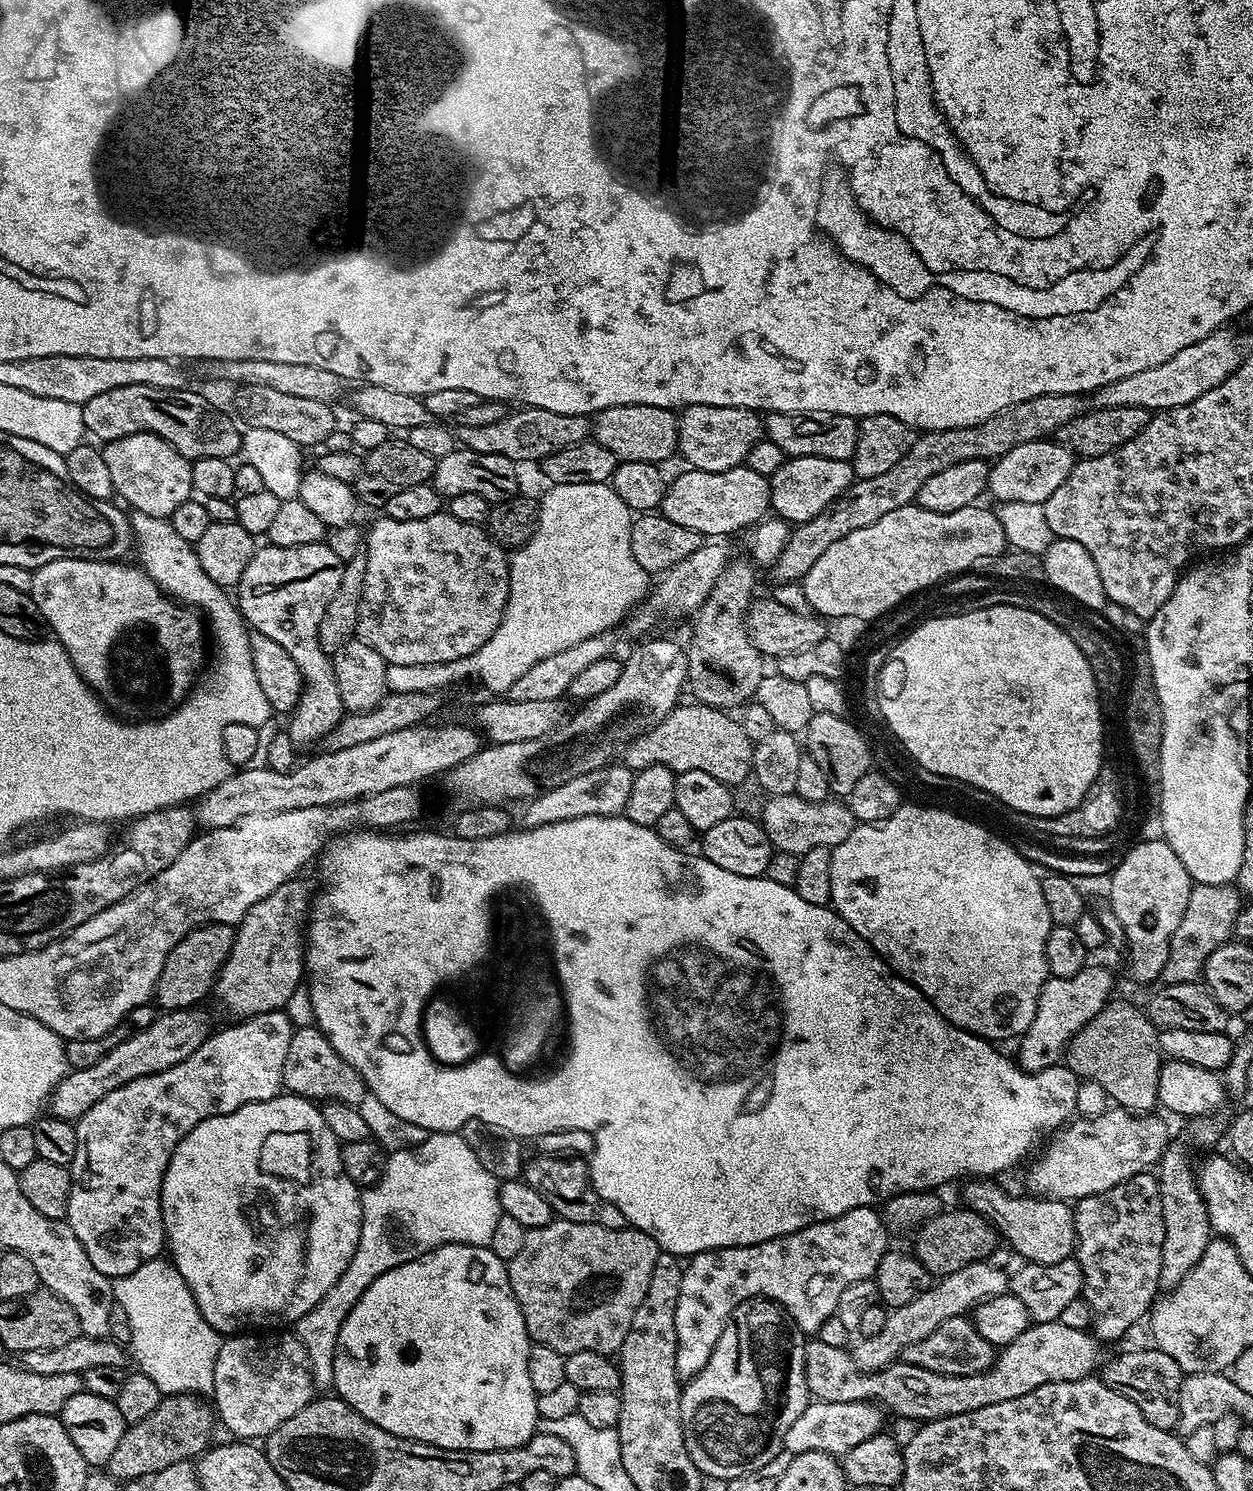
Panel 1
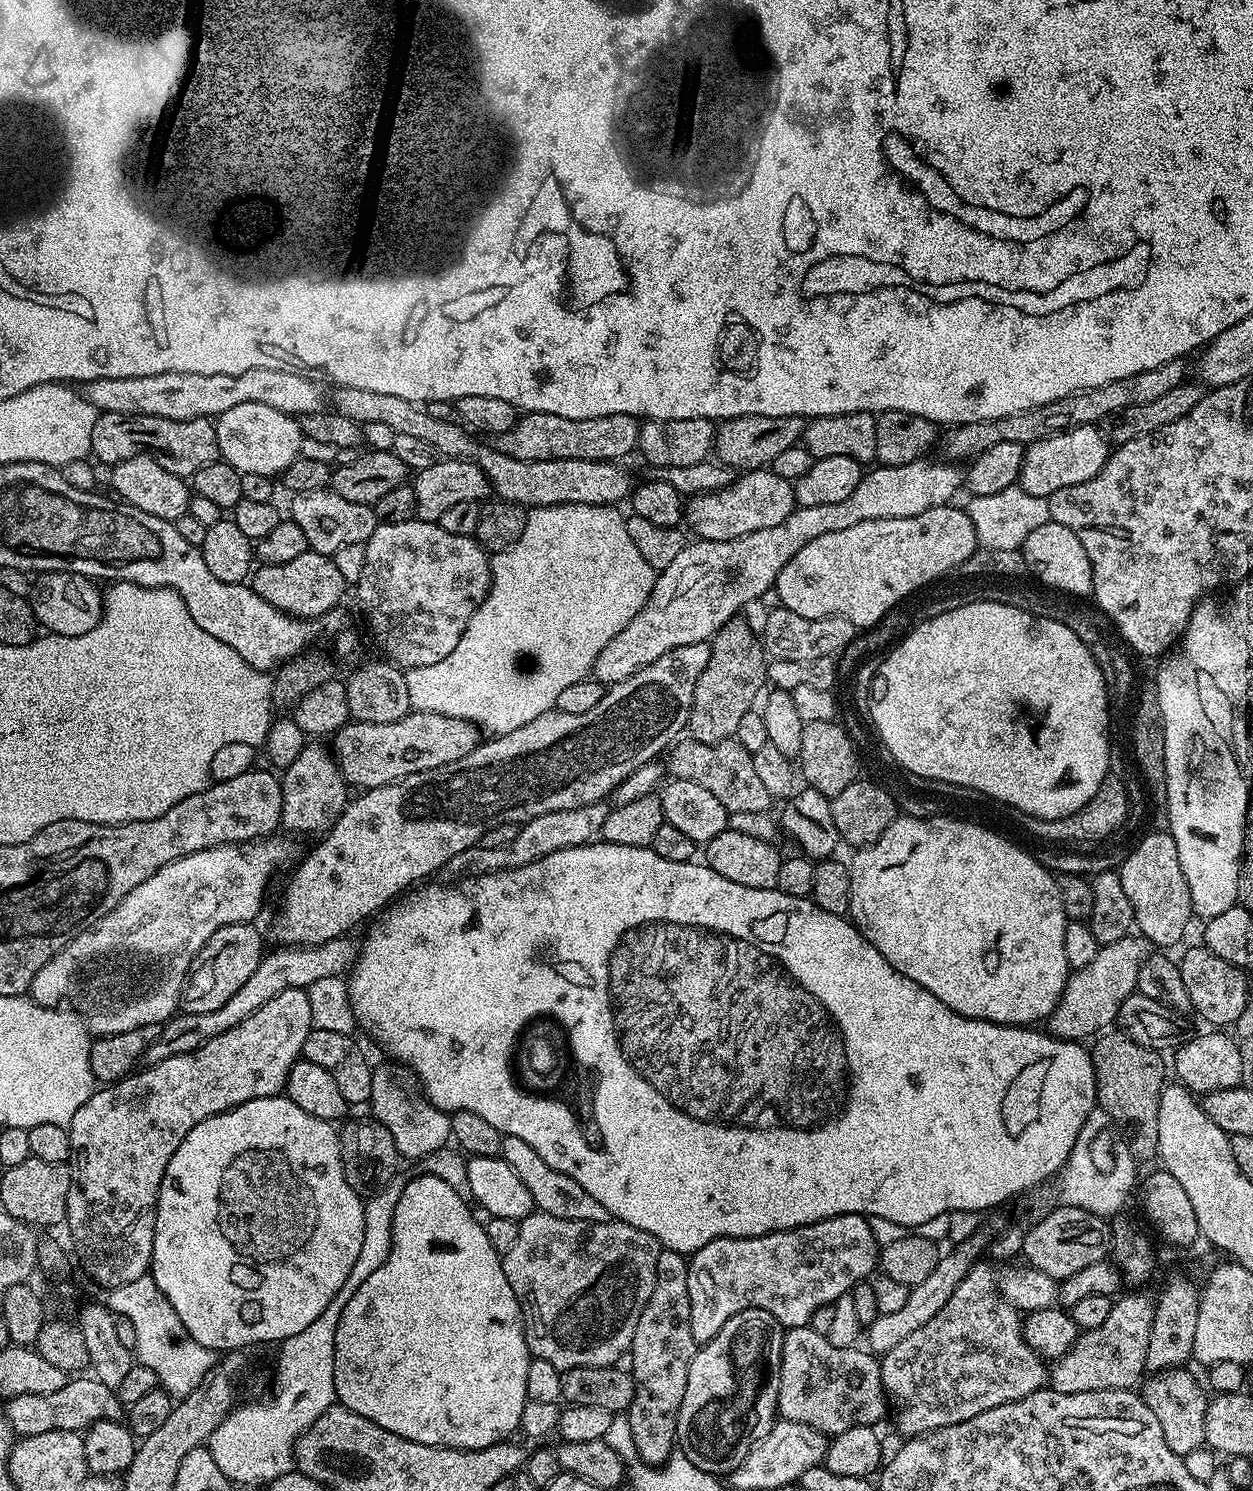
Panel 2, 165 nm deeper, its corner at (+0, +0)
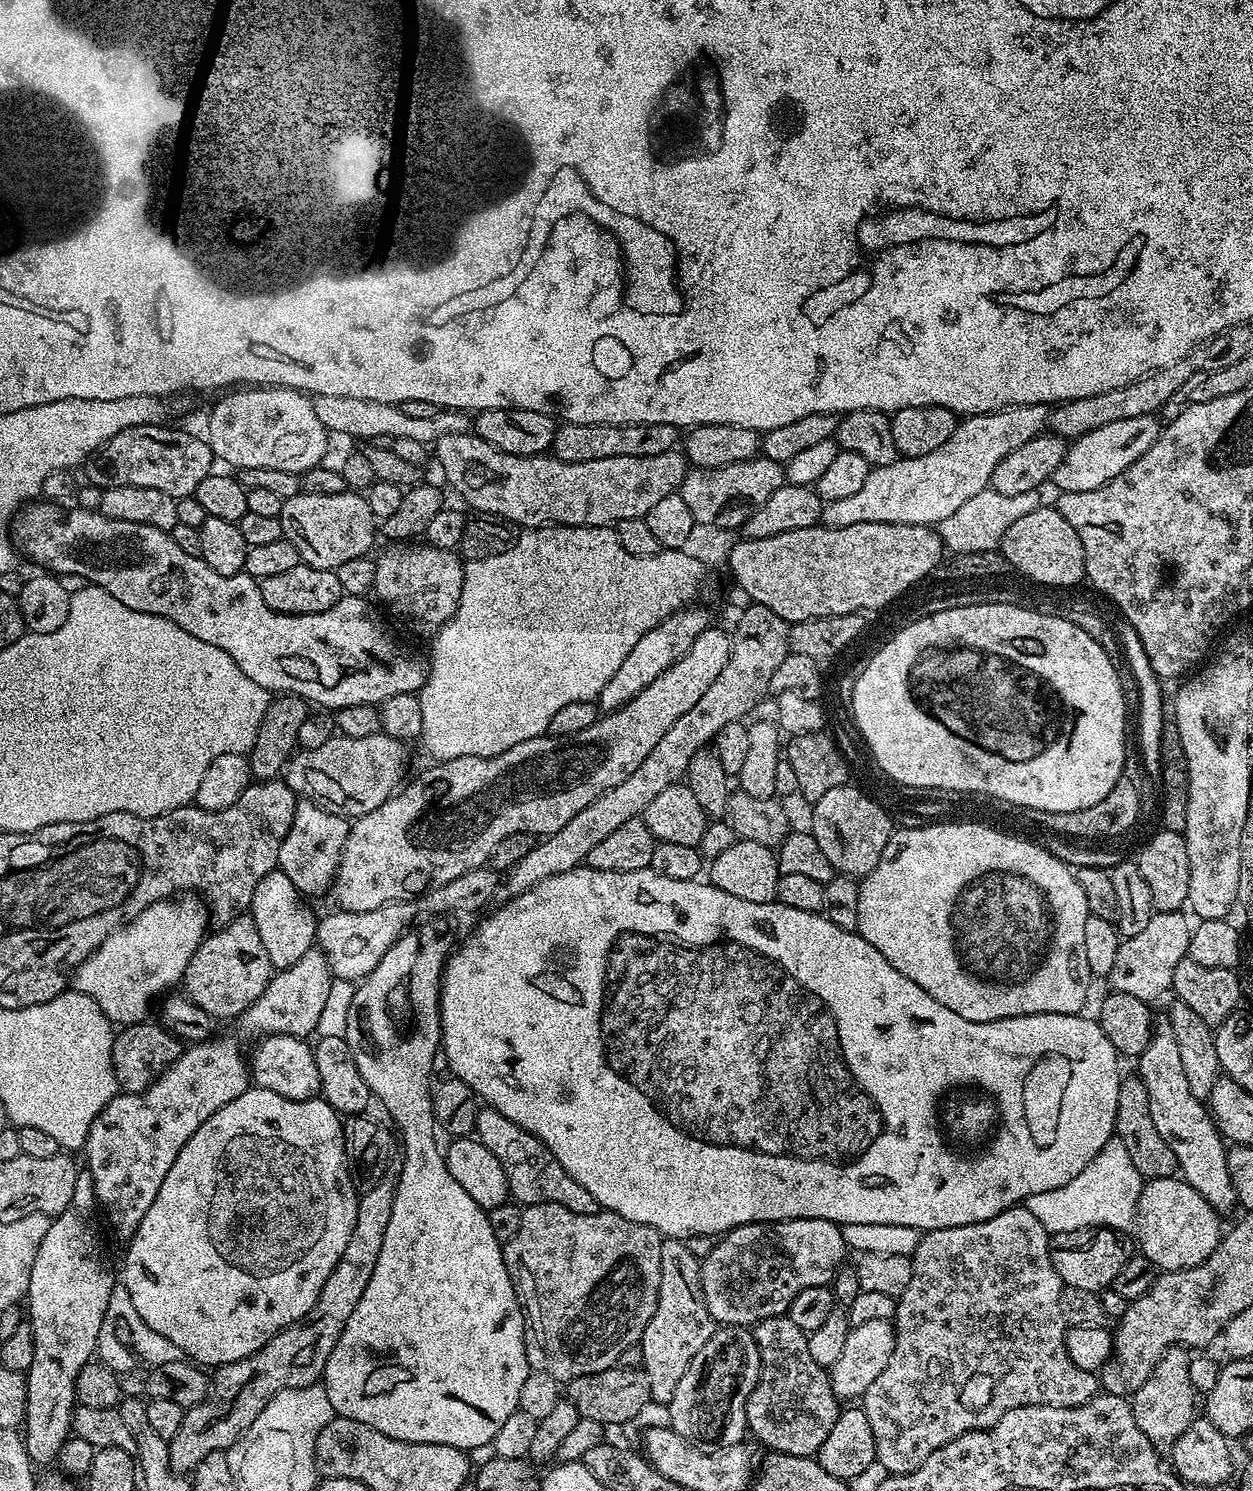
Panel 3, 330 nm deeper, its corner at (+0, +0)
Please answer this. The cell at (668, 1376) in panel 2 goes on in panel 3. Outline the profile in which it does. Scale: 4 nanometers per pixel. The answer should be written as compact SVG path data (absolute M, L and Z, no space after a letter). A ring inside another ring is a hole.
M680 1238L662 1239L662 1274L658 1282L658 1302L654 1306L650 1322L646 1322L646 1330L641 1334L638 1345L641 1360L639 1363L650 1382L653 1404L669 1404L672 1401L674 1390L678 1390L678 1382L682 1382L682 1374L686 1374L686 1370L690 1370L690 1362L694 1362L694 1354L698 1354L698 1350L702 1350L702 1346L710 1342L718 1327L716 1321L712 1319L710 1310L706 1310L706 1298L702 1294L701 1257L695 1256L684 1244L687 1243Z

